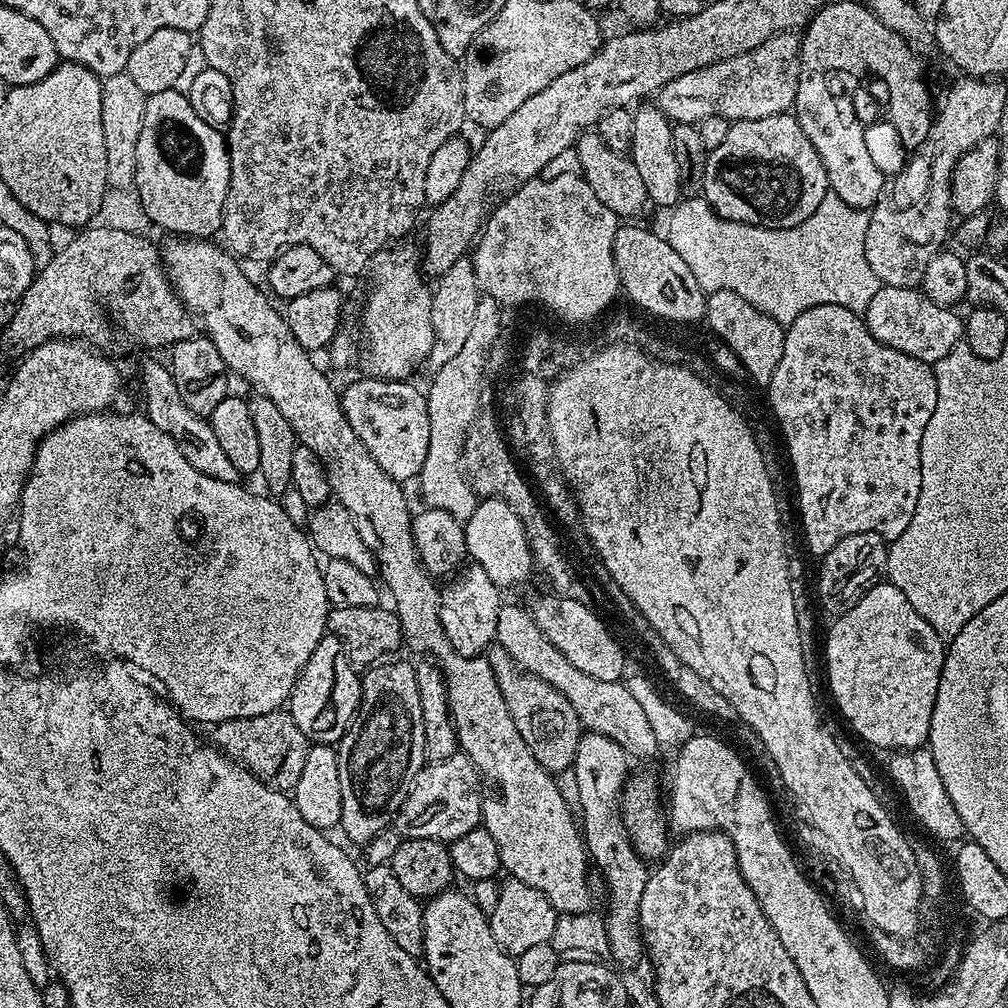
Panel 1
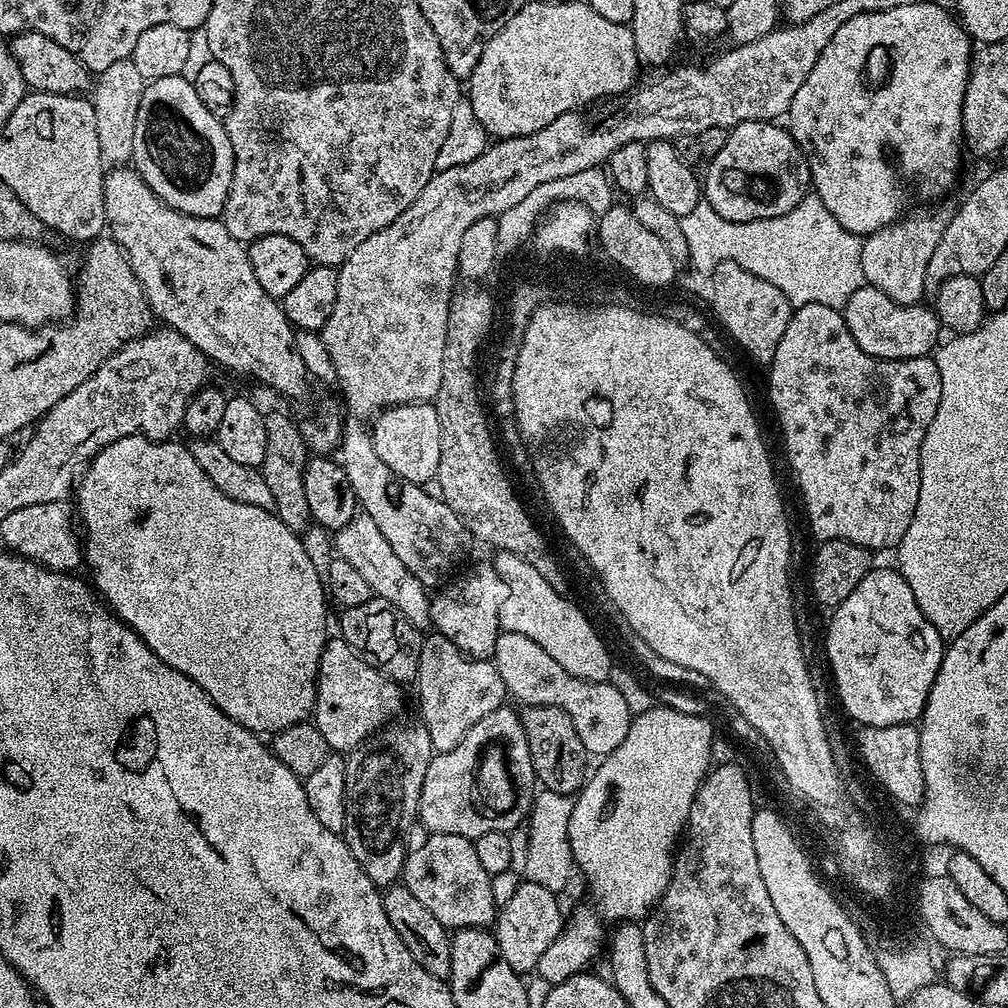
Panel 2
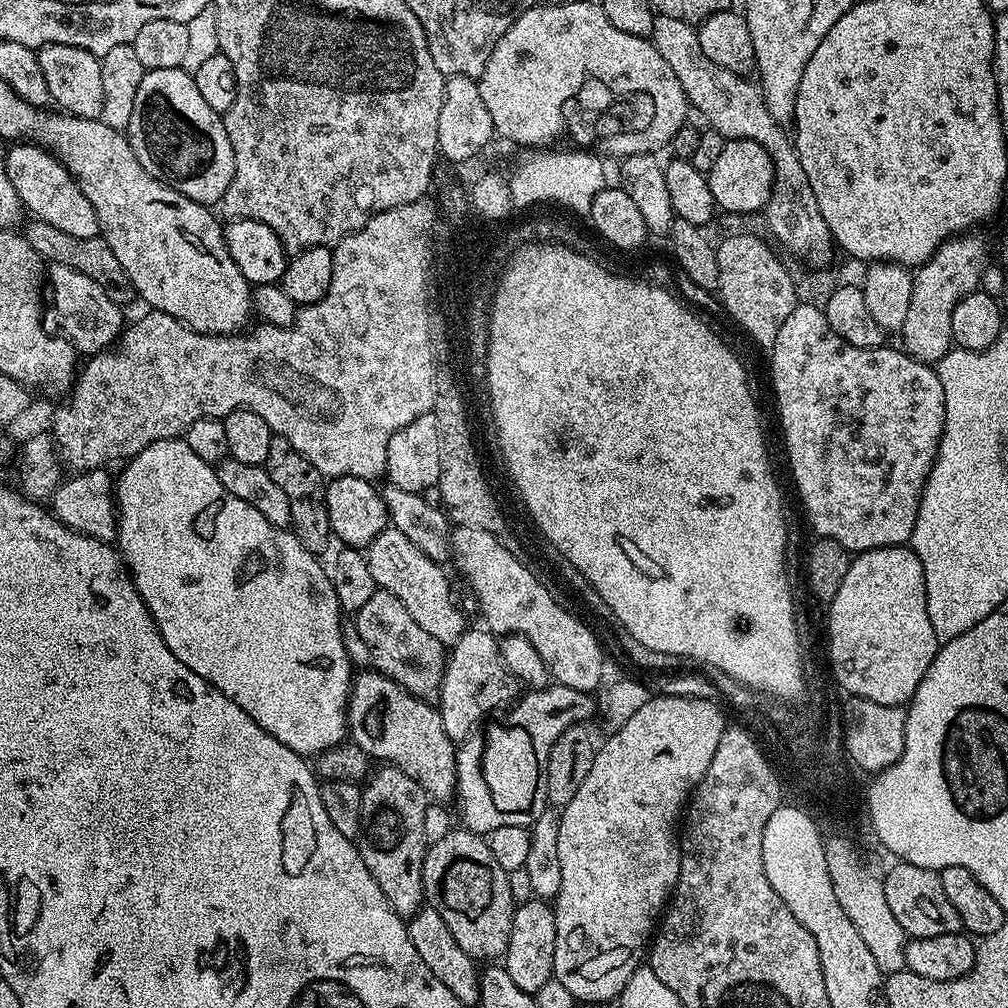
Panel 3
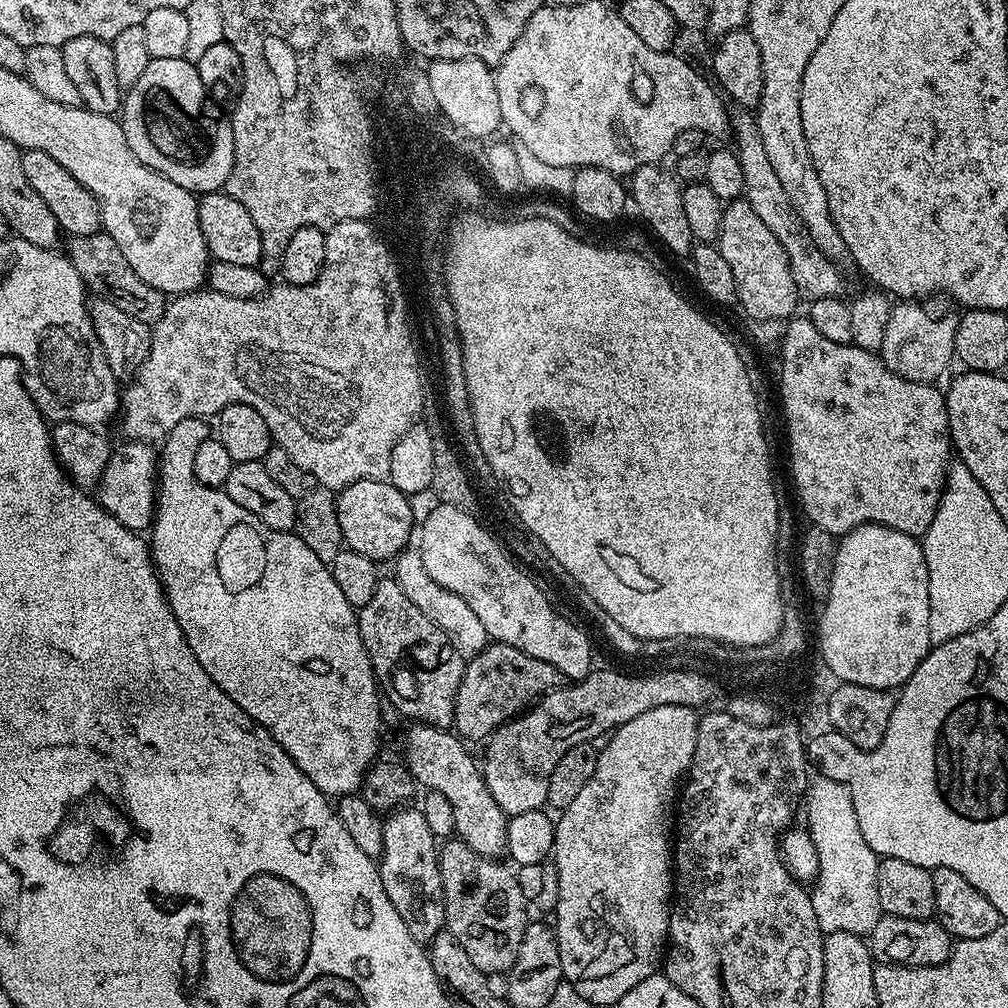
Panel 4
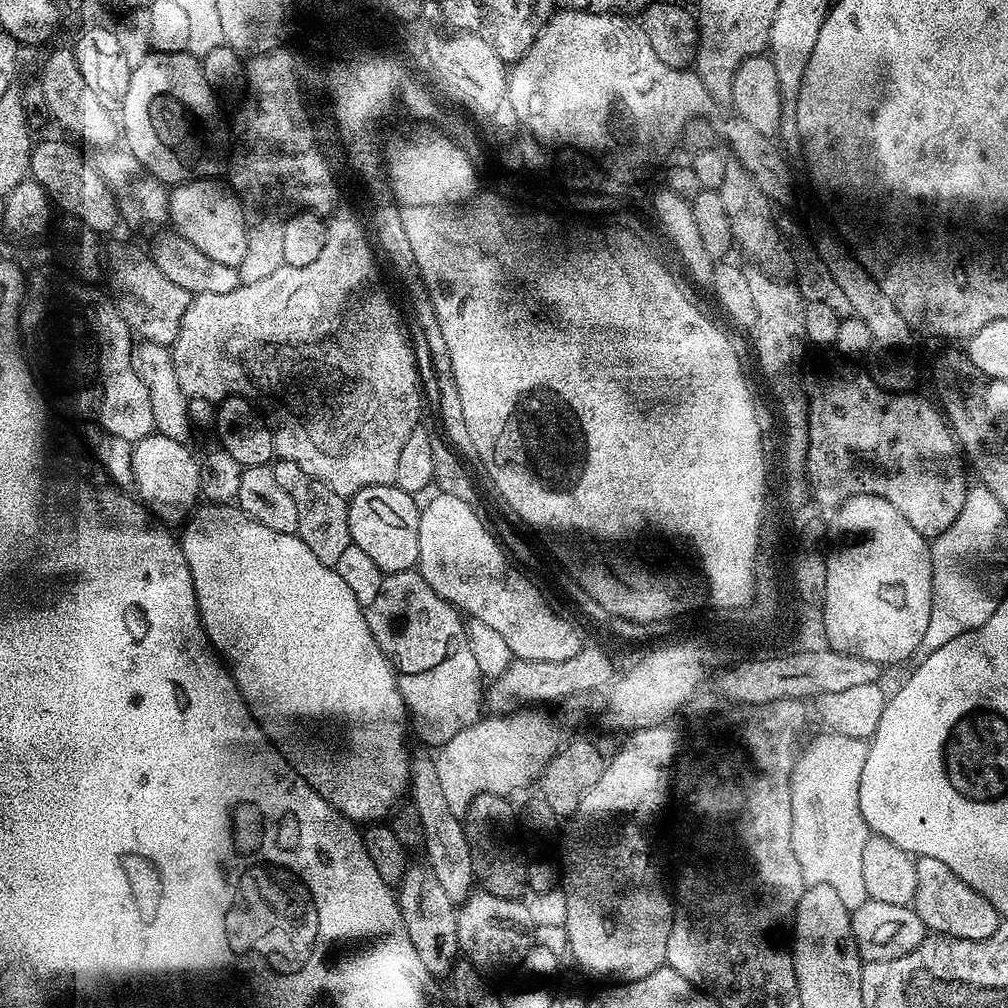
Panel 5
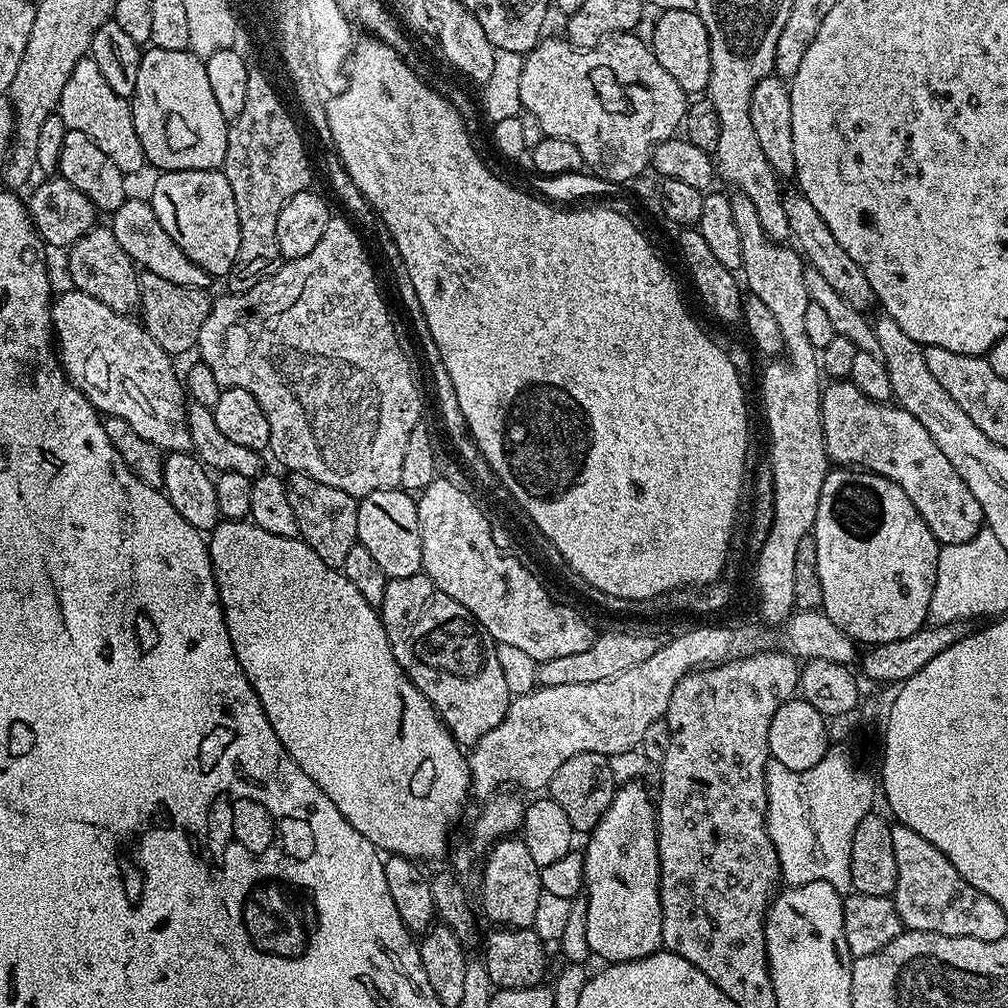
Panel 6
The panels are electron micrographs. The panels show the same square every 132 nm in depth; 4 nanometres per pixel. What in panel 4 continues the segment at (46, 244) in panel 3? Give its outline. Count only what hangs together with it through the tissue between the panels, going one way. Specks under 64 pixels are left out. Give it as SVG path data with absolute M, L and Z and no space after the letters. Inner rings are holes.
M101 230L85 236L73 236L67 242L69 243L68 248L66 247L67 258L74 266L74 270L78 270L89 293L106 302L114 302L118 310L130 314L130 318L138 318L138 322L143 324L151 326L162 318L166 303L165 293L154 290L154 286L142 282L142 278L138 278L138 274L130 270L130 262L122 258L118 242L114 242L114 238L110 238L107 232Z

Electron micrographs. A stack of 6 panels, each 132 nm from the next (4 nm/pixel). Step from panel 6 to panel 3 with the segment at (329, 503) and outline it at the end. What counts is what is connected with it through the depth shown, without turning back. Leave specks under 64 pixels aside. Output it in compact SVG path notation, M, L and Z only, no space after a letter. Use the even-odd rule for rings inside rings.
M273 435L263 466L270 478L274 478L274 483L281 490L286 490L286 499L290 502L290 531L302 542L302 546L306 546L306 550L323 553L328 540L333 539L324 497L326 477L314 470L314 466L310 466L310 462L306 462L306 458L302 458L302 454L298 454L298 450L286 442L286 438L277 435Z

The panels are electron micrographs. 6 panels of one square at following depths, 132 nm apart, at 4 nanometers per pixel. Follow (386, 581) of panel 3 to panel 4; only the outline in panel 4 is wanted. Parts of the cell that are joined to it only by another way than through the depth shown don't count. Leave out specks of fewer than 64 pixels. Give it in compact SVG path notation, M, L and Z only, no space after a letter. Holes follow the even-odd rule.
M419 551L401 552L395 557L395 564L394 579L398 586L402 586L402 594L406 594L406 598L410 598L410 602L414 602L414 606L418 606L418 610L422 610L422 614L426 614L426 618L430 618L430 622L434 622L434 626L438 626L438 630L446 634L450 646L454 646L460 656L471 658L488 647L490 637L486 626L482 626L482 621L478 619L478 614L474 614L474 610L470 610L470 606L466 606L466 602L462 602L458 594L446 590L446 586L438 586L438 582L434 582L434 578L426 574L426 566L422 563Z

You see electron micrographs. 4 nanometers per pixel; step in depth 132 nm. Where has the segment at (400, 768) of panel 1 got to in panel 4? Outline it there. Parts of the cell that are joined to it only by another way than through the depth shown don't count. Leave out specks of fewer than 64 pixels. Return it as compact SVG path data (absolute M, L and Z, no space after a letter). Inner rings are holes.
M405 806L393 811L384 820L382 842L384 845L378 858L378 867L386 898L390 898L394 910L402 914L406 930L414 934L419 944L427 945L446 928L438 838L430 826L426 826L426 818L420 813L419 807Z

